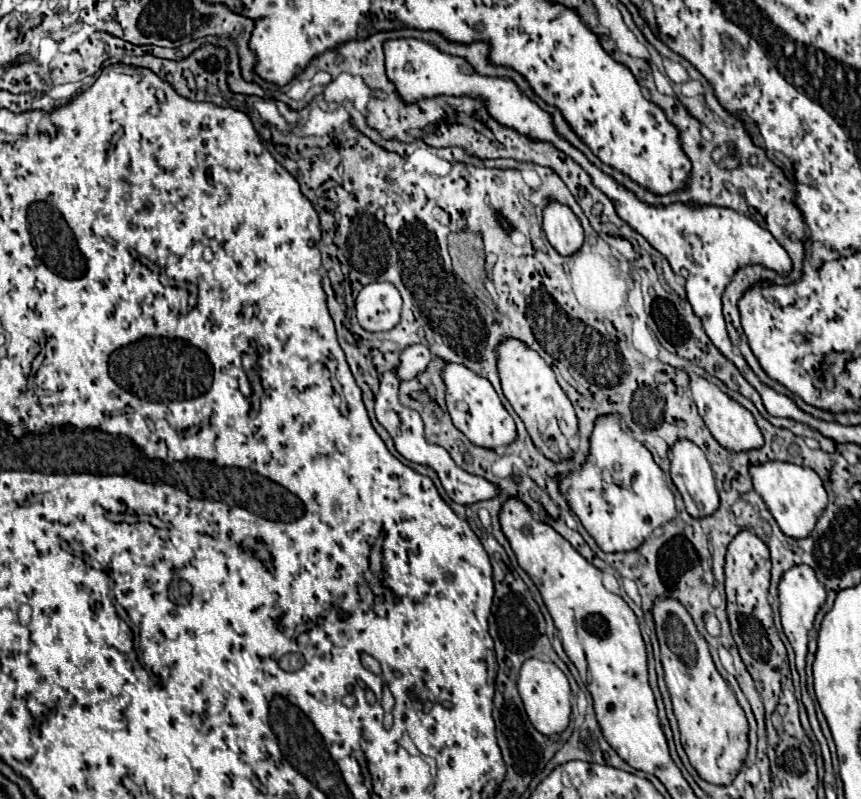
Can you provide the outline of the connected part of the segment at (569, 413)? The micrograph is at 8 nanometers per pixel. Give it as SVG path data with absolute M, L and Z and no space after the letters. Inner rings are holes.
M507 340L499 344L497 354L499 354L499 376L505 398L511 402L513 410L523 420L535 448L551 462L569 460L573 456L569 440L577 436L579 426L573 404L557 384L553 370L541 360L537 352L529 350L519 340Z

